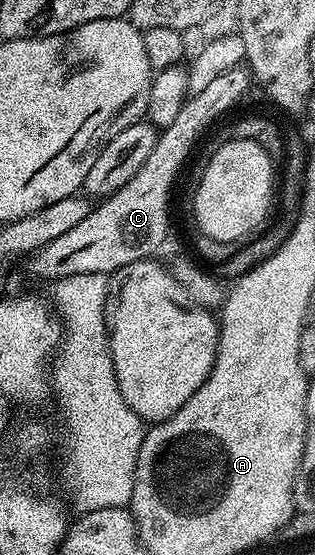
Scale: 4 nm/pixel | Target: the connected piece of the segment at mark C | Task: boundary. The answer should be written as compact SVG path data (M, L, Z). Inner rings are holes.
M239 65L220 73L220 77L213 79L204 89L193 92L180 109L176 121L172 121L172 125L161 128L156 141L156 149L152 149L152 153L144 161L144 165L140 165L136 177L132 177L132 181L128 181L128 185L124 185L116 193L107 195L105 199L93 206L88 217L84 217L84 221L77 223L73 229L68 229L68 233L63 233L61 237L52 237L52 241L48 241L48 245L44 245L30 254L25 260L27 269L36 278L47 279L47 281L72 277L76 273L100 273L109 276L111 273L119 271L124 265L132 265L132 261L157 256L159 254L158 246L165 241L166 234L170 231L170 190L173 189L174 182L177 181L178 174L181 173L182 166L186 163L186 158L191 154L190 159L195 154L200 143L198 138L210 126L213 128L219 122L217 119L234 102L238 103L241 100L242 94L250 84L252 84L252 76L249 70L245 66Z

